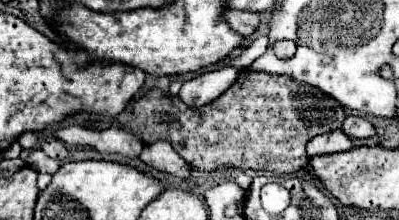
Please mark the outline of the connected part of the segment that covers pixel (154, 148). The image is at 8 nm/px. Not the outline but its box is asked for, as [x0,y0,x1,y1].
[140,139,192,179]

